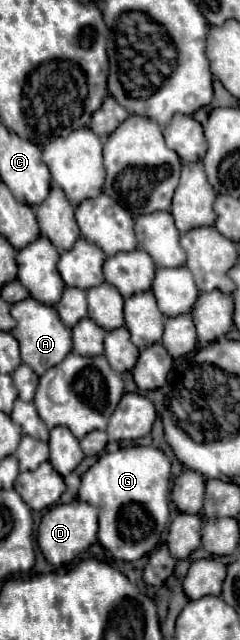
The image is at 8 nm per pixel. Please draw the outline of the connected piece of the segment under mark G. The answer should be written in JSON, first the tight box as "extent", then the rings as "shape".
{"extent":[79,447,171,561],"shape":[[[127,447],[105,453],[83,475],[79,499],[99,509],[99,543],[123,561],[141,559],[157,547],[169,523],[169,479],[171,463],[157,447]]]}

